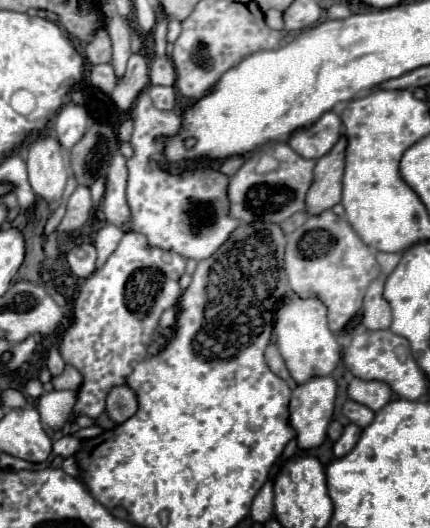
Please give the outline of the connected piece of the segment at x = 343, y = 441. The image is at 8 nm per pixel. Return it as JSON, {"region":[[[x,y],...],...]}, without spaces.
{"region":[[[354,423],[346,425],[342,437],[340,437],[340,439],[336,441],[336,445],[334,445],[334,455],[336,455],[336,457],[344,457],[344,455],[356,445],[360,433],[362,433],[362,429],[360,429],[358,425],[354,425]]]}

